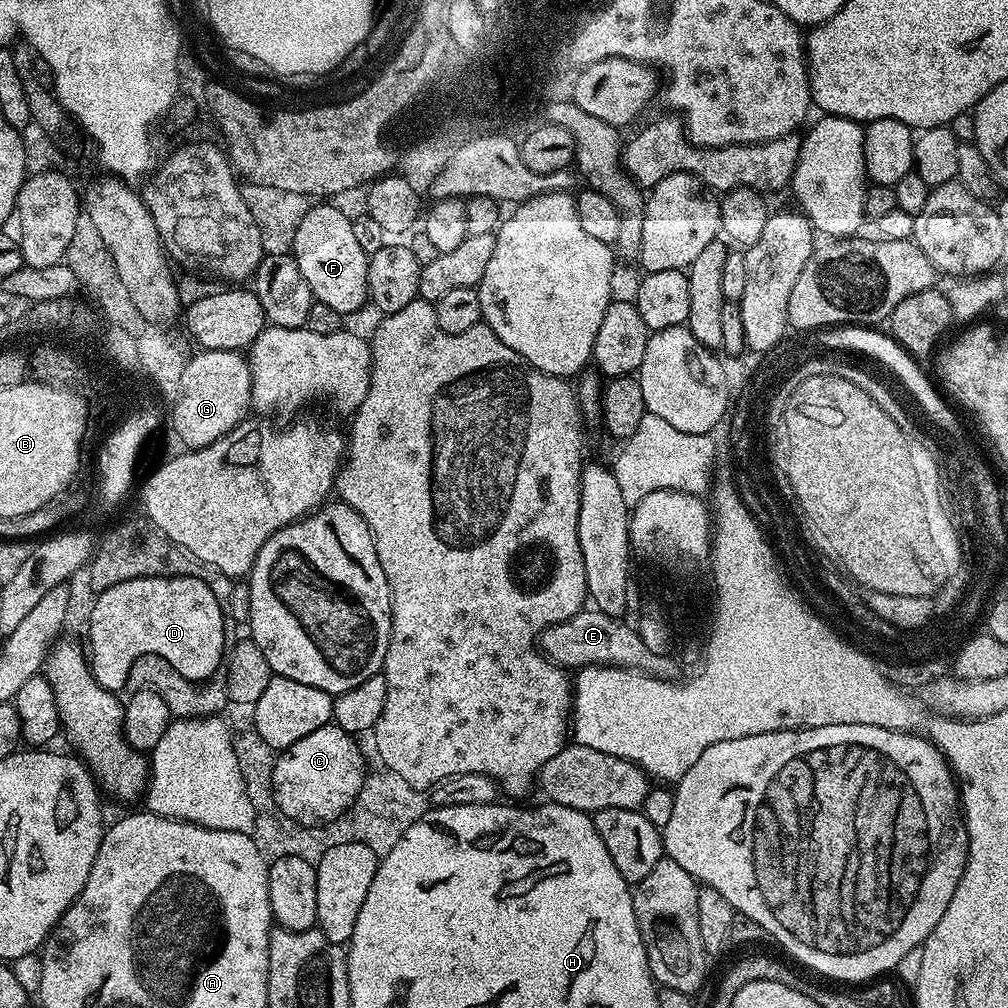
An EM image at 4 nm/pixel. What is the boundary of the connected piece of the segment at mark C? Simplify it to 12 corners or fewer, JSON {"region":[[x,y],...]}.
{"region":[[330,722],[275,757],[272,786],[299,824],[358,798],[357,737]]}

